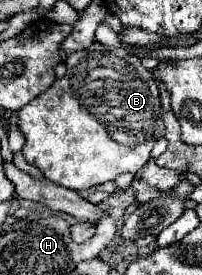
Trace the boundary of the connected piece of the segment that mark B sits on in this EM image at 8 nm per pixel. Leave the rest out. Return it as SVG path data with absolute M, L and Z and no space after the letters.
M89 47L85 51L71 53L67 75L55 79L45 93L21 107L17 117L19 129L25 135L21 153L27 163L37 167L49 181L73 191L83 191L105 181L113 181L121 173L135 175L149 161L155 141L165 133L157 81L153 73L141 65L139 57L127 53L125 49L95 51L95 47Z

